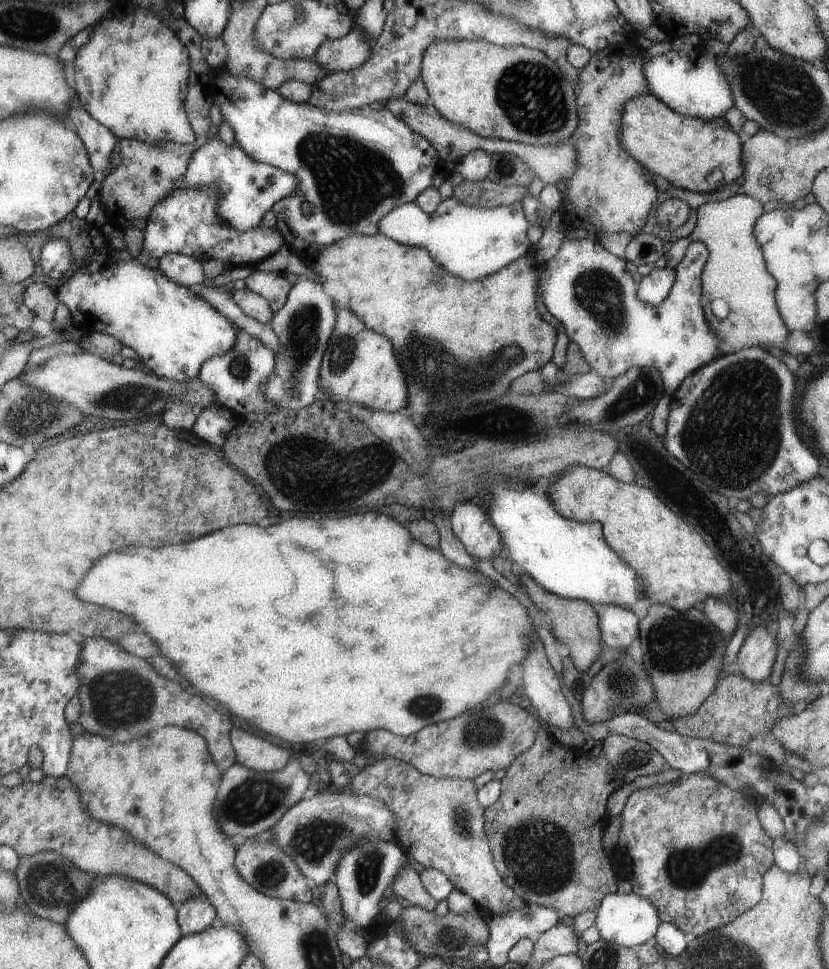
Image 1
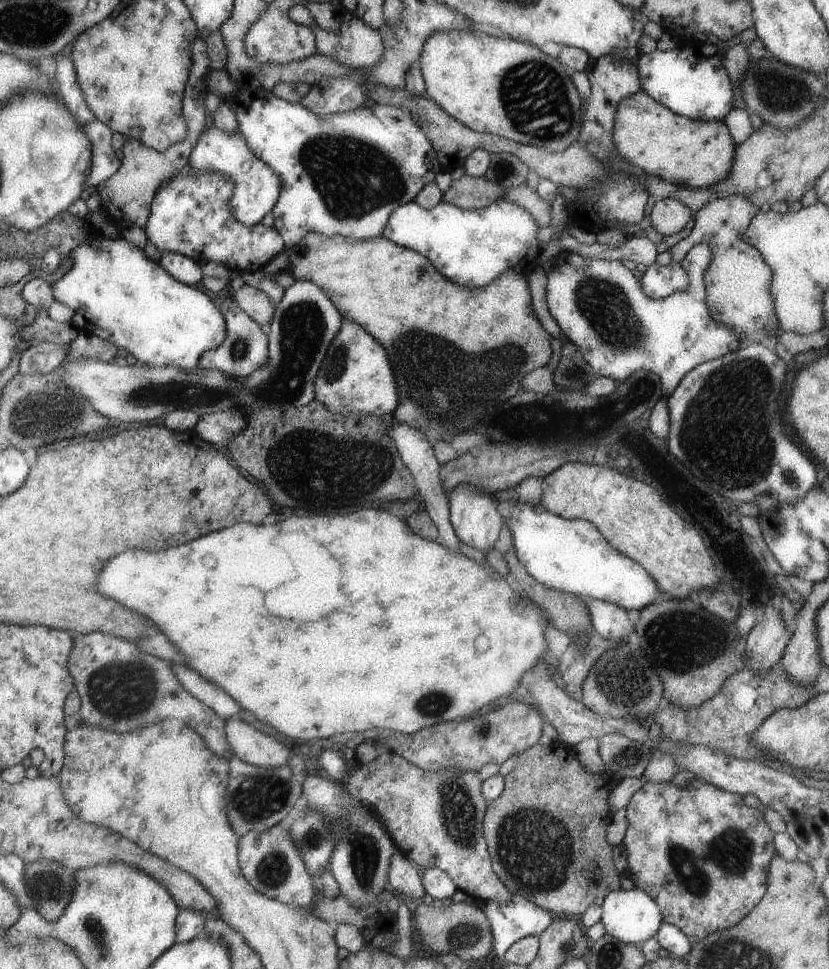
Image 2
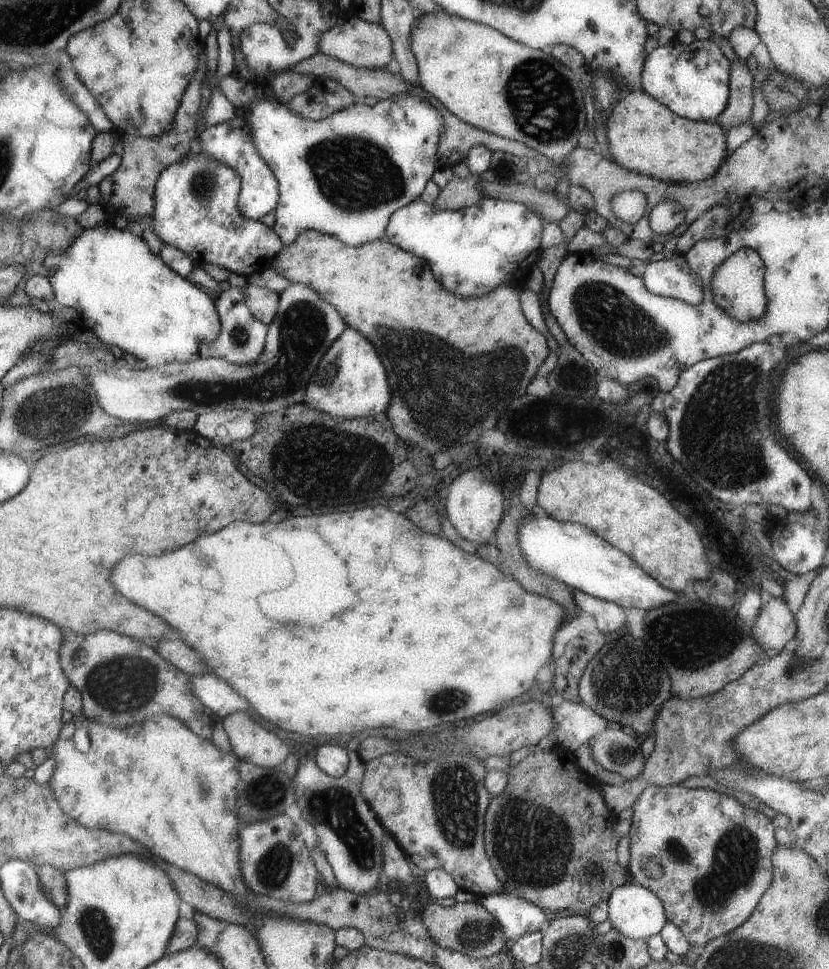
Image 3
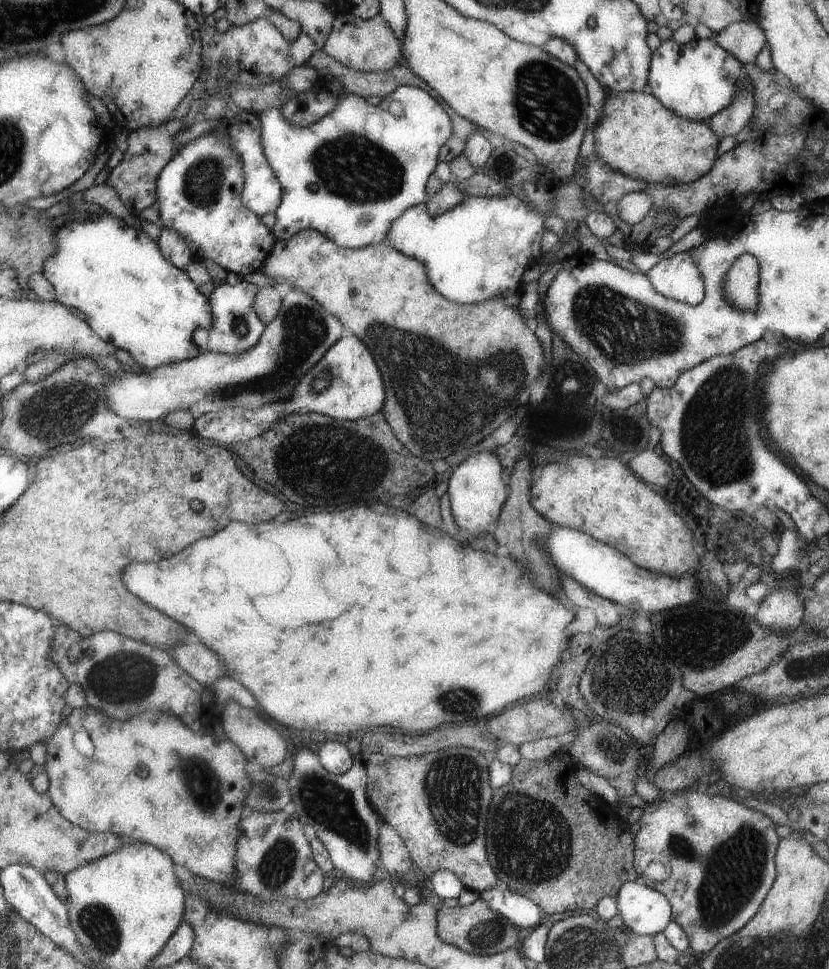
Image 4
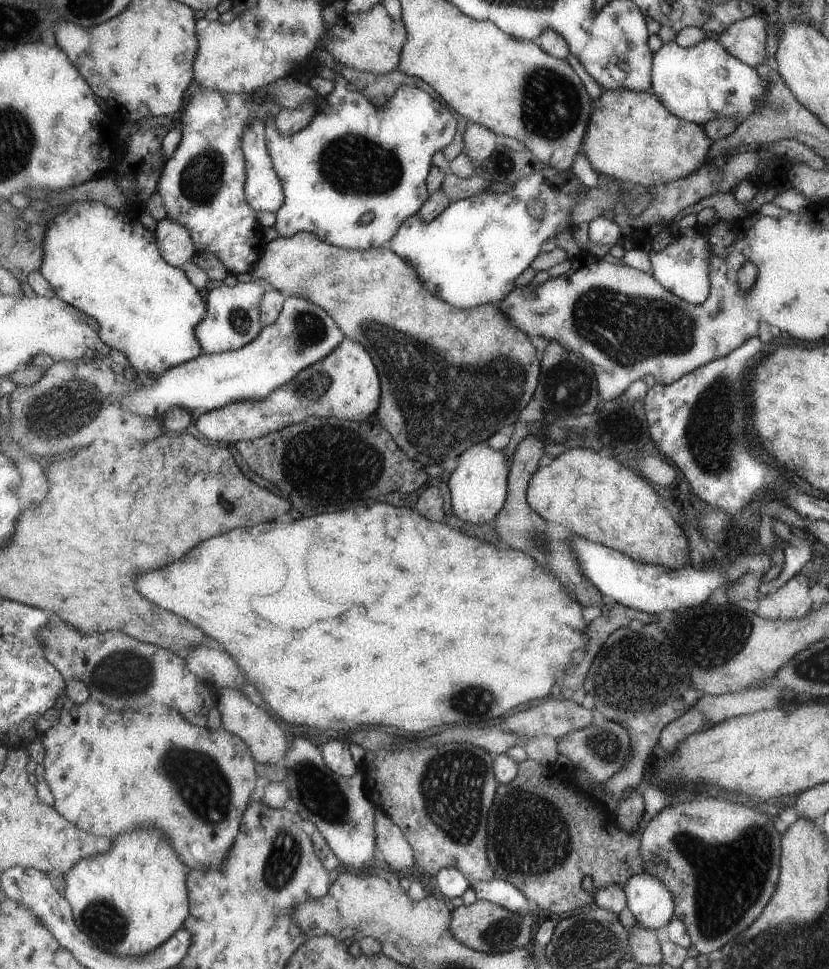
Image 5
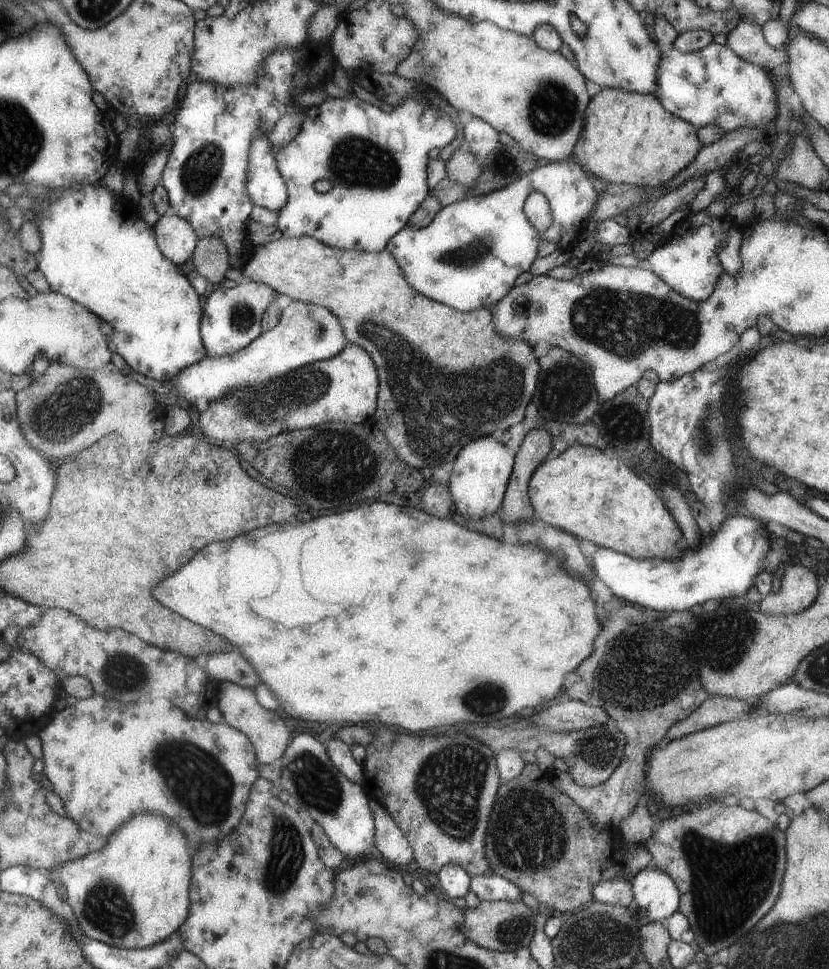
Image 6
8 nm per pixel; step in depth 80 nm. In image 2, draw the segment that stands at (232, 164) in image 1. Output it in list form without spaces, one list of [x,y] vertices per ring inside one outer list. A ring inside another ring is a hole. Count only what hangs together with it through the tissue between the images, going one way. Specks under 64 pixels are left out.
[[[214,124],[199,137],[187,169],[191,173],[215,171],[228,176],[229,180],[234,182],[228,202],[229,210],[241,224],[247,226],[259,223],[261,218],[276,204],[277,197],[280,196],[281,188],[283,188],[283,180],[280,176],[253,154],[239,131],[226,133]]]

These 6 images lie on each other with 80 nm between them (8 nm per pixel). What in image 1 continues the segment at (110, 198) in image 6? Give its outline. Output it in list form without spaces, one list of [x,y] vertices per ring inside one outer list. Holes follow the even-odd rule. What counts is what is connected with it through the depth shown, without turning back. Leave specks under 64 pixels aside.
[[[107,242],[101,252],[94,254],[77,272],[58,289],[60,302],[71,312],[76,327],[86,332],[114,336],[125,346],[131,347],[153,373],[161,378],[183,382],[197,378],[208,358],[223,354],[234,345],[237,329],[206,298],[195,294],[192,287],[186,287],[170,279],[162,270],[144,265],[140,258],[133,258],[127,248],[114,249]]]

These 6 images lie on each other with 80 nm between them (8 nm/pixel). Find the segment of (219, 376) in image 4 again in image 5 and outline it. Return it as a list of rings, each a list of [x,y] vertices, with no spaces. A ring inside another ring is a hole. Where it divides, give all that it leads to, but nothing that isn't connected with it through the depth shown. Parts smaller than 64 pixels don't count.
[[[287,297],[273,324],[263,326],[263,332],[240,349],[224,353],[203,353],[200,357],[186,362],[184,365],[169,369],[160,377],[153,377],[155,382],[151,388],[138,386],[122,399],[125,412],[135,413],[144,417],[163,418],[166,410],[183,407],[191,412],[206,413],[241,399],[265,398],[274,388],[295,376],[297,371],[325,358],[343,339],[342,330],[336,322],[319,305],[297,297]]]

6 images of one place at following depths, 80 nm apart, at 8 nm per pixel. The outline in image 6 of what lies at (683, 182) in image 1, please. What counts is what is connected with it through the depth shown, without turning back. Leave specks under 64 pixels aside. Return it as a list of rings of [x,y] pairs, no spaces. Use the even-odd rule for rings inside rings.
[[[602,88],[588,102],[584,114],[584,126],[573,149],[573,162],[579,164],[587,175],[592,174],[601,181],[641,188],[661,185],[691,164],[702,148],[697,128],[684,119],[669,114],[655,94],[644,95],[623,89]]]

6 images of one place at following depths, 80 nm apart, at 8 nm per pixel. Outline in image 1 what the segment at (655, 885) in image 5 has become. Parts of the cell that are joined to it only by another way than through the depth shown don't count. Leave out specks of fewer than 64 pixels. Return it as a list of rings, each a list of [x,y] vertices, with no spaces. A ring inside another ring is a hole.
[[[629,891],[627,894],[609,893],[601,900],[595,912],[594,924],[600,937],[631,949],[635,949],[642,942],[653,937],[661,921],[656,906],[633,891]]]

